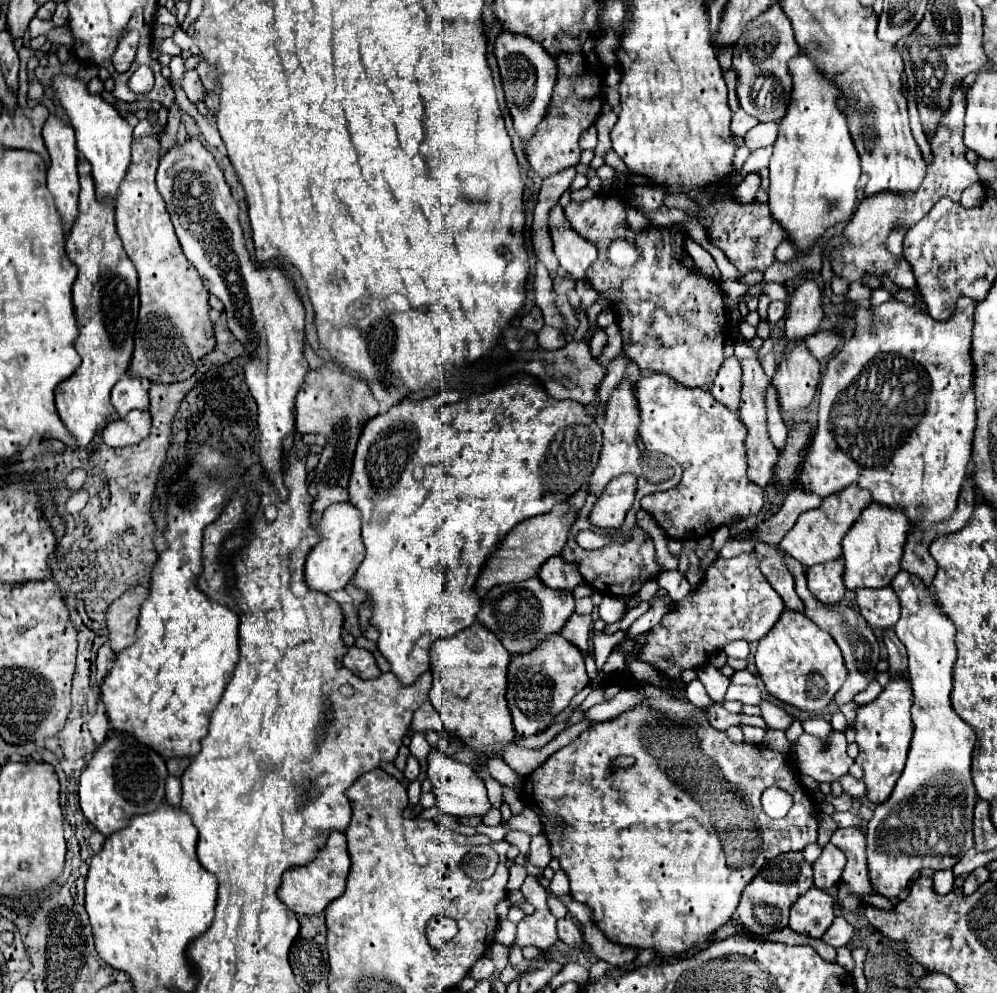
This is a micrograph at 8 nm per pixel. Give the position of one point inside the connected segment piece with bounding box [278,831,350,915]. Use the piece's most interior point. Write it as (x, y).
(308, 889)

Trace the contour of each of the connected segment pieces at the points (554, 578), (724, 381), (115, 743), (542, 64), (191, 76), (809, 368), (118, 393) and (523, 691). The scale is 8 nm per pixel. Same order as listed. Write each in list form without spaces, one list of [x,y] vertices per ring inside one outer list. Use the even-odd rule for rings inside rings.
[[[556,555],[554,559],[548,559],[542,567],[542,571],[538,571],[540,579],[546,579],[548,587],[554,589],[574,589],[580,581],[582,575],[578,571],[578,563],[566,563],[566,559],[562,559],[560,555]]]
[[[736,357],[726,359],[726,363],[722,363],[710,393],[714,395],[714,399],[722,405],[726,405],[730,411],[738,413],[740,411],[740,377],[742,377],[742,369]]]
[[[110,731],[110,737],[104,741],[102,747],[96,749],[90,765],[80,775],[80,807],[82,807],[82,813],[104,837],[110,837],[114,831],[120,831],[122,827],[126,827],[126,819],[130,819],[130,815],[146,815],[150,811],[156,811],[164,803],[166,777],[168,777],[166,763],[156,751],[138,743],[128,733],[120,735],[118,731]]]
[[[502,31],[496,37],[494,55],[498,59],[508,111],[514,119],[514,129],[524,143],[536,131],[538,123],[548,113],[552,91],[554,91],[556,77],[558,77],[556,61],[554,61],[554,57],[550,59],[550,53],[546,53],[546,49],[538,41],[518,35],[518,33],[512,33],[512,31]]]
[[[186,71],[184,81],[182,81],[182,89],[186,91],[186,95],[188,95],[188,99],[190,99],[192,103],[204,101],[204,97],[206,97],[206,89],[204,89],[204,85],[200,83],[196,71]]]
[[[798,343],[798,347],[792,347],[790,355],[780,361],[772,377],[786,419],[804,419],[818,381],[820,363],[808,351],[806,343]]]
[[[124,375],[112,389],[112,405],[116,419],[126,417],[132,409],[148,409],[148,391],[140,379]]]
[[[550,635],[546,643],[540,643],[534,651],[526,655],[512,657],[508,665],[508,707],[514,719],[518,735],[534,735],[546,729],[554,715],[562,713],[570,699],[588,685],[588,675],[584,669],[584,655],[572,643],[566,643],[562,635]]]

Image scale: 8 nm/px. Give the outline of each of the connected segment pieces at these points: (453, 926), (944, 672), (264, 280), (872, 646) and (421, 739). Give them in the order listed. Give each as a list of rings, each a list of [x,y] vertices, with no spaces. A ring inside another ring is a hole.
[[[436,915],[430,919],[426,935],[430,945],[434,947],[446,947],[446,943],[458,933],[458,923],[454,923],[452,917],[446,915]]]
[[[900,571],[892,579],[892,587],[900,597],[902,617],[896,623],[894,631],[898,639],[908,649],[908,677],[914,691],[914,705],[912,705],[912,721],[914,721],[914,737],[908,751],[906,767],[900,775],[900,789],[894,789],[886,803],[880,803],[874,809],[874,817],[868,821],[868,871],[870,881],[876,891],[884,897],[896,897],[910,881],[910,877],[922,869],[948,869],[956,865],[962,855],[974,847],[972,839],[972,809],[978,801],[974,791],[970,763],[972,763],[972,749],[976,743],[974,729],[960,719],[960,715],[952,709],[950,691],[952,691],[952,667],[956,663],[956,645],[954,635],[956,627],[950,623],[948,615],[942,613],[938,607],[938,599],[916,575]]]
[[[190,137],[184,143],[174,143],[160,157],[156,185],[166,201],[166,209],[172,217],[172,223],[186,259],[198,269],[206,289],[224,303],[228,327],[236,335],[236,339],[246,347],[250,361],[246,363],[244,373],[246,373],[246,383],[250,387],[250,393],[258,403],[260,461],[266,475],[276,485],[280,499],[286,499],[288,491],[286,487],[282,487],[282,441],[286,435],[294,431],[294,413],[292,413],[294,401],[304,383],[304,373],[306,373],[306,367],[300,363],[302,349],[304,349],[304,305],[296,293],[292,279],[286,277],[286,273],[280,267],[258,265],[250,259],[250,253],[244,243],[244,233],[238,221],[240,207],[232,199],[230,187],[224,181],[224,175],[216,165],[212,153],[196,137]]]
[[[784,555],[784,563],[786,563],[786,569],[790,569],[790,573],[794,575],[794,583],[796,583],[796,593],[798,597],[802,599],[804,603],[804,615],[810,617],[820,629],[828,631],[834,641],[838,643],[838,647],[842,649],[842,655],[844,655],[844,661],[846,661],[846,667],[848,667],[848,675],[850,679],[844,683],[844,687],[834,695],[834,703],[838,707],[842,707],[844,703],[850,703],[854,699],[854,695],[862,689],[866,689],[868,683],[874,681],[876,677],[876,663],[878,663],[878,641],[874,637],[874,631],[872,627],[866,623],[866,619],[862,617],[862,613],[856,609],[856,607],[850,607],[850,605],[842,605],[842,603],[834,603],[834,605],[824,605],[820,603],[818,599],[814,599],[814,595],[808,591],[806,587],[806,571],[802,567],[802,563],[798,563],[794,557],[790,555]]]
[[[416,732],[411,737],[409,750],[410,753],[419,760],[422,772],[427,771],[426,761],[431,748],[432,747],[426,741],[425,732]]]

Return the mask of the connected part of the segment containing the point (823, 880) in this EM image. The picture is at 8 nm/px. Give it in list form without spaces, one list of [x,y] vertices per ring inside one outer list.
[[[828,843],[824,847],[824,853],[818,861],[814,861],[814,887],[818,889],[830,889],[834,885],[838,885],[842,871],[846,865],[846,857],[842,855],[842,851],[838,851],[838,847],[834,847],[832,843]]]

